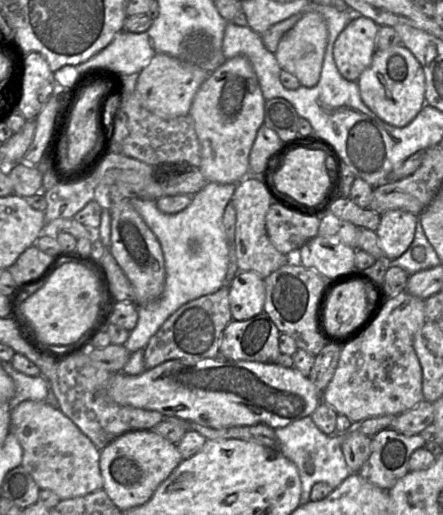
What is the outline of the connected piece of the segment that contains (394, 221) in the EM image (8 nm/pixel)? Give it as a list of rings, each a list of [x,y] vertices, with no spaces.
[[[403,209],[389,210],[381,214],[376,234],[387,260],[400,257],[410,247],[418,219],[418,215]]]

